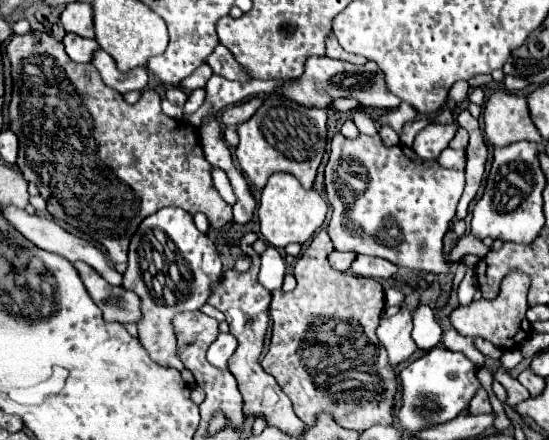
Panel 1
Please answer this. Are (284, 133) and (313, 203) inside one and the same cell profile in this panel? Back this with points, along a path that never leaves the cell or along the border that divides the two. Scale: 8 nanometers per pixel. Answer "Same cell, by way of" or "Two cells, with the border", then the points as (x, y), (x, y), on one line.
Two cells, with the border (261, 191), (264, 189), (268, 178), (272, 174), (277, 173), (288, 173), (295, 176), (304, 188), (312, 189)

